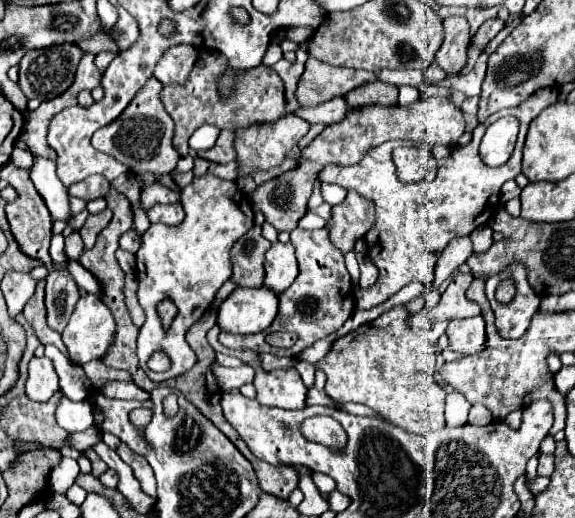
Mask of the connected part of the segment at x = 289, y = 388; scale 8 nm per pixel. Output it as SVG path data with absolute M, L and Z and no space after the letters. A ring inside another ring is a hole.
M215 325L209 333L207 339L215 351L235 355L242 361L255 369L255 387L257 387L257 401L267 407L281 407L281 409L303 409L305 399L307 399L307 387L301 381L301 375L297 369L287 369L287 371L263 371L261 363L258 361L259 353L251 350L233 351L223 347L217 341L219 327Z

